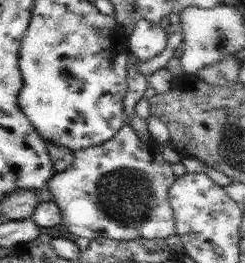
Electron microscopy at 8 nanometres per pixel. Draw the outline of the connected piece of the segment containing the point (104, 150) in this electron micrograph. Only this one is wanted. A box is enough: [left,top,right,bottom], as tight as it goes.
[48,53,177,240]

